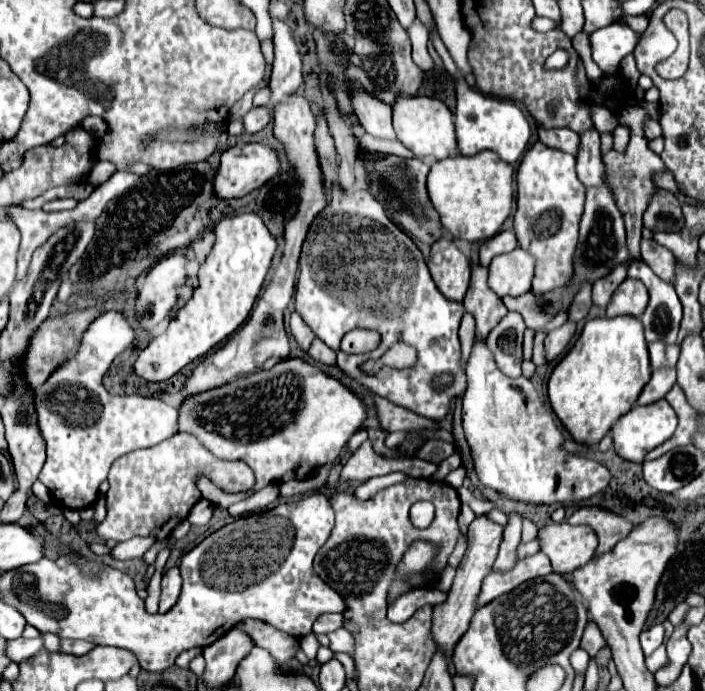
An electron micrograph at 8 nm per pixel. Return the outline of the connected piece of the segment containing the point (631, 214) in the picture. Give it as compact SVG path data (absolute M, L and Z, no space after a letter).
M626 107L620 115L620 123L622 125L628 125L632 129L632 137L630 137L630 143L624 151L610 151L606 153L602 159L606 163L606 179L610 181L610 185L614 187L616 191L616 203L624 215L624 221L626 221L626 233L628 233L628 249L638 257L640 255L640 241L642 241L642 213L646 209L646 205L649 205L652 195L656 192L658 187L652 183L652 175L658 171L658 169L664 169L664 163L662 159L650 151L648 147L648 141L644 137L644 131L642 131L642 123L644 119L648 119L648 113L642 109L642 107Z

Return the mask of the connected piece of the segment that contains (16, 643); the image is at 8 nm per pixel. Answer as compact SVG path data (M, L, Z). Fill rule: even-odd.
M20 637L20 639L8 641L8 649L6 649L6 653L8 653L8 657L10 657L12 661L20 663L20 661L30 659L32 655L40 653L40 649L44 649L44 641L42 641L42 637L38 637L38 639L24 639L24 637Z

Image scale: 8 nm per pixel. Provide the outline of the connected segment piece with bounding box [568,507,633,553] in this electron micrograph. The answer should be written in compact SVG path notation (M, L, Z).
M582 507L570 519L570 525L588 525L598 535L596 553L610 551L616 543L624 539L632 530L633 525L624 517L614 515L610 511L598 507Z

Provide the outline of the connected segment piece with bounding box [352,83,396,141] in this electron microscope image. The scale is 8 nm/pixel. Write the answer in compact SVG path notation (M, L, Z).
M352 85L352 107L366 133L394 141L396 133L392 127L392 107L366 95L360 85Z

